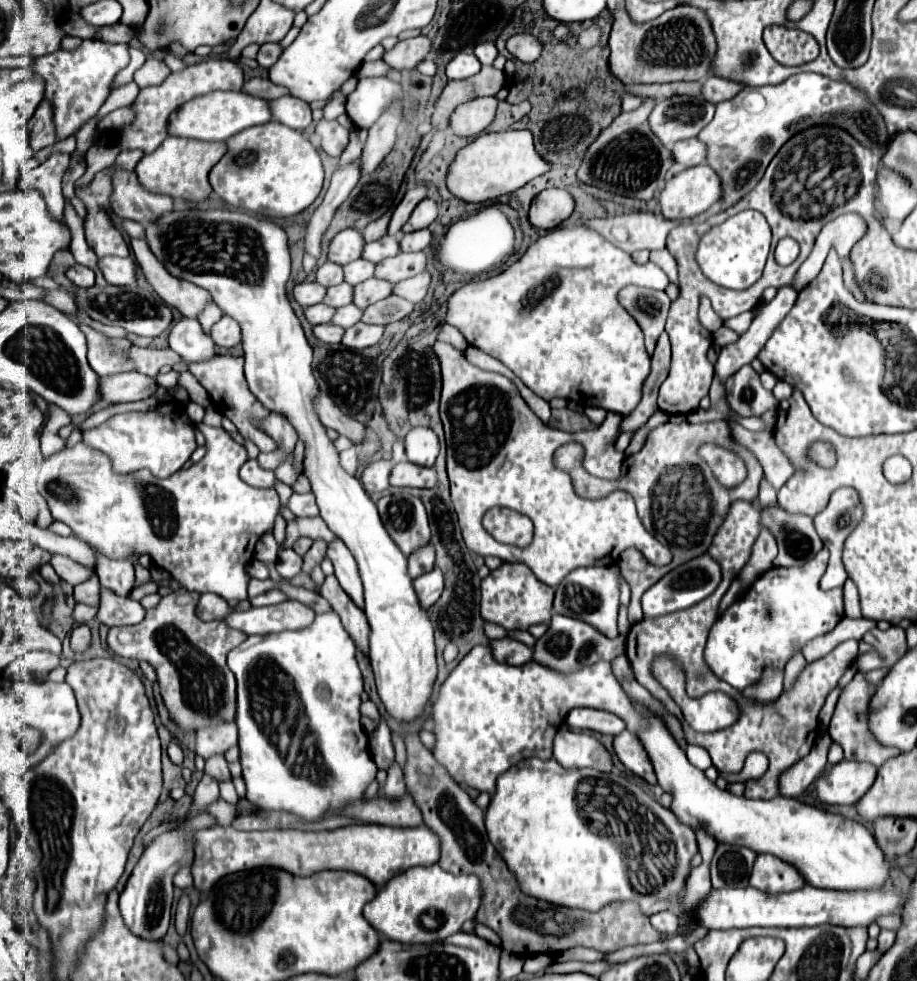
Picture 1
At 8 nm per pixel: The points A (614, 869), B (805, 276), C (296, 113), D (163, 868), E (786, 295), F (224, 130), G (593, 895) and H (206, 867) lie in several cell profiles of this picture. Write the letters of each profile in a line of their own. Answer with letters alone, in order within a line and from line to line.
A G
B
C
D
E
F
H

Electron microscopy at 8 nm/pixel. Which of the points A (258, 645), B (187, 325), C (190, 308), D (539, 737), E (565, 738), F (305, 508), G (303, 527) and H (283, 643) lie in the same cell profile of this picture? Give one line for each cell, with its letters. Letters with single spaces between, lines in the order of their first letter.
A H
B
C
D
E
F
G

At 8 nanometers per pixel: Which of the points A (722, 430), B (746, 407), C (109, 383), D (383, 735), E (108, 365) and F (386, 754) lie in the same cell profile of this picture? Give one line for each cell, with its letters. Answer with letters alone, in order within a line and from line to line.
A
B
C
D F
E

